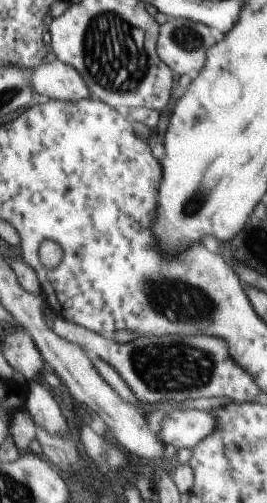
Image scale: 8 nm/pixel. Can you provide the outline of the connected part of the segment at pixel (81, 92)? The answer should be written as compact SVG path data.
M56 59L31 69L30 81L39 100L75 102L91 97L83 77L67 63Z

